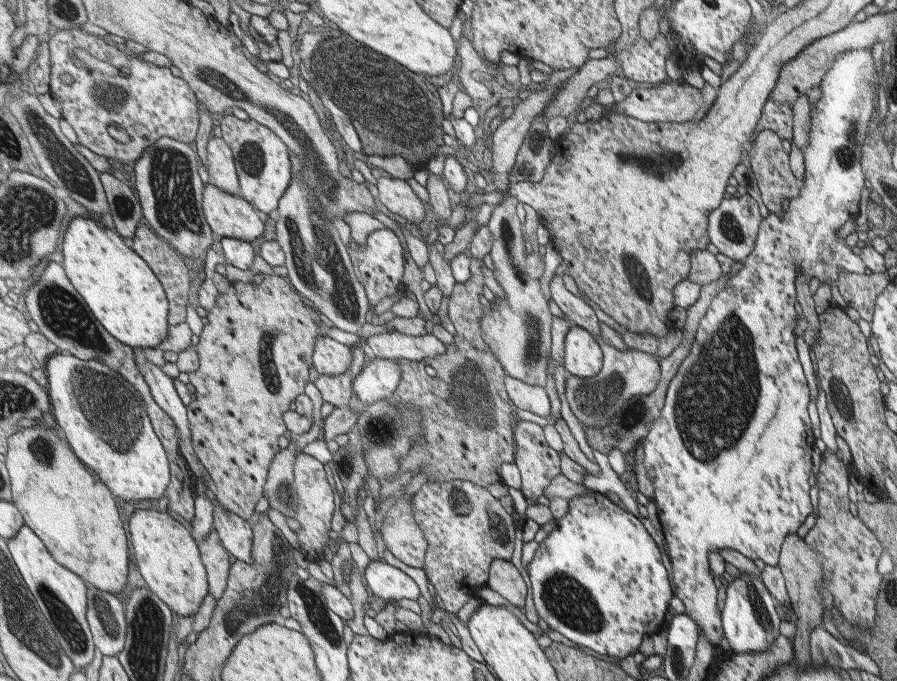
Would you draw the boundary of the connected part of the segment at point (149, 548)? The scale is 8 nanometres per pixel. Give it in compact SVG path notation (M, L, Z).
M137 510L128 524L131 526L131 546L135 549L137 566L149 589L164 600L175 614L193 617L207 598L210 583L202 550L193 531L189 532L181 522L159 510Z

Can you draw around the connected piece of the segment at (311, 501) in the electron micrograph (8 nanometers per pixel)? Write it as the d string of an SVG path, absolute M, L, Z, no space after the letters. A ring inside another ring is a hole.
M301 453L295 463L295 482L293 484L294 500L297 504L296 519L301 524L301 528L296 530L296 536L301 547L301 552L308 561L318 562L326 558L324 555L325 548L331 542L331 522L333 514L336 512L337 502L335 502L335 492L329 484L325 466L309 456Z

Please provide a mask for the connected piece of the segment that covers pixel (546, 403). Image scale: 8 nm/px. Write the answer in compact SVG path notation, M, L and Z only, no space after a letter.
M512 376L505 379L505 384L510 400L519 409L535 413L540 417L551 414L551 400L547 396L545 387L529 384Z

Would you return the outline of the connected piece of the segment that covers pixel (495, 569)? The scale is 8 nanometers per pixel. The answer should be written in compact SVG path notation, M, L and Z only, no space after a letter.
M497 559L492 562L490 568L490 580L487 585L513 605L522 608L525 606L529 588L517 566L505 559Z

